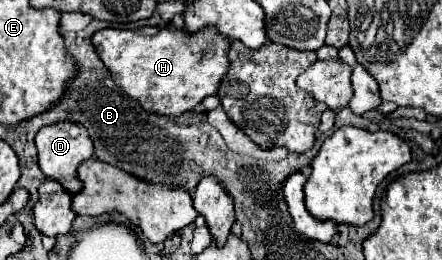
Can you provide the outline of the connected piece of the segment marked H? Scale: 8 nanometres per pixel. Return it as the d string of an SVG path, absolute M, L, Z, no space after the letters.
M141 27L141 29L101 29L93 35L93 45L105 67L111 71L113 81L133 99L137 99L147 111L159 115L181 115L191 111L197 103L201 103L209 95L217 95L219 83L227 73L229 61L229 37L217 33L217 29L209 27L197 33L185 33L175 27Z

